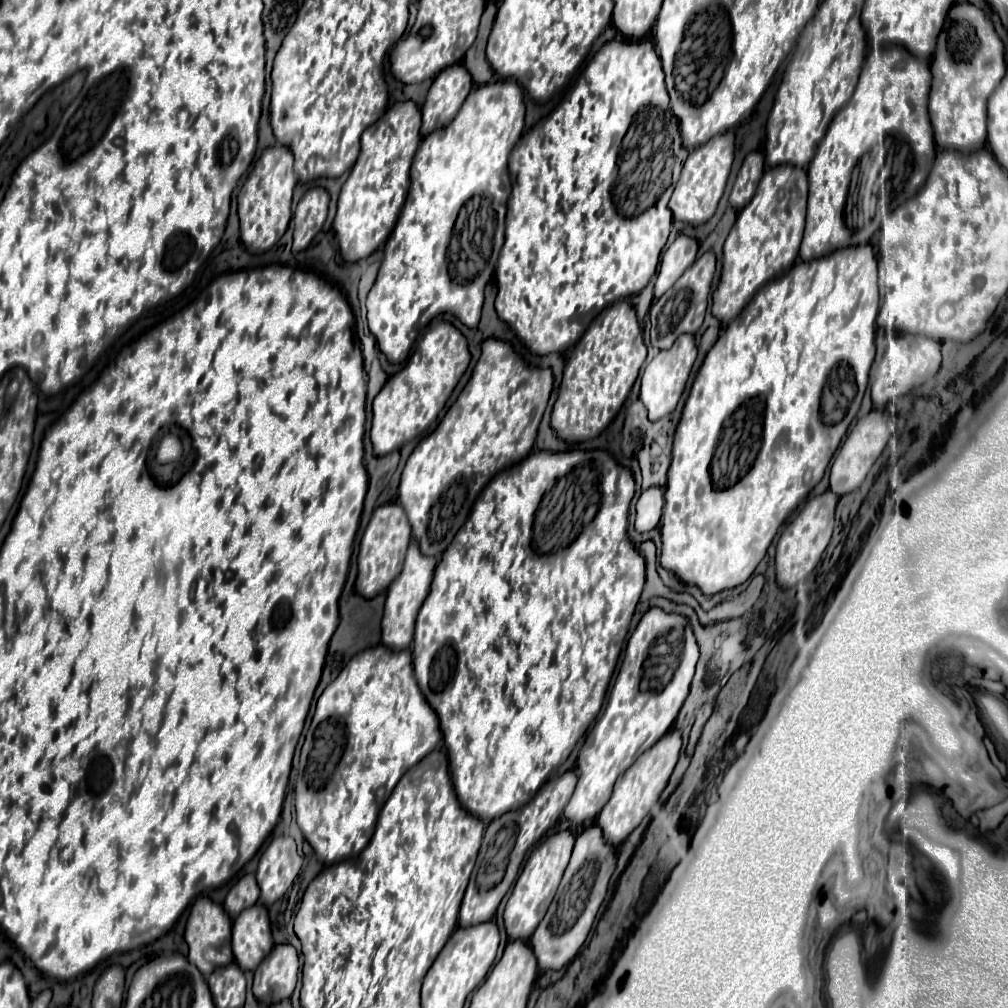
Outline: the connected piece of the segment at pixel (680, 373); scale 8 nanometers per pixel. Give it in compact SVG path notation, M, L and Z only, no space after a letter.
M681 334L677 338L677 342L673 342L671 348L659 350L653 356L653 360L645 366L645 370L641 374L641 394L639 394L639 398L649 412L649 420L659 420L661 416L667 416L675 410L695 358L697 358L697 346L695 346L693 334Z

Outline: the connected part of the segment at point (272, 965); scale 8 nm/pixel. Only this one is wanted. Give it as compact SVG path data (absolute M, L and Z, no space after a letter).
M275 944L271 954L257 966L253 994L265 1004L275 1004L291 996L297 984L299 958L291 944Z

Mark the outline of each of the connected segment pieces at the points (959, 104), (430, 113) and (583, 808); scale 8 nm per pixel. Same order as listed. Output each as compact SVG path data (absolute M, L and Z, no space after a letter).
M955 2L939 32L931 60L933 82L927 108L939 148L979 150L985 144L985 102L993 92L993 86L997 86L997 82L1001 82L1001 78L1005 76L1005 70L1005 50L1001 38L993 28L993 22L975 4Z
M453 64L441 70L441 74L437 74L437 78L433 80L427 92L427 100L421 108L423 112L421 134L425 136L437 126L449 124L453 114L457 114L463 100L471 92L471 88L473 80L463 64Z
M649 608L633 630L613 690L577 758L577 786L565 806L565 818L575 824L593 822L611 796L613 784L635 758L651 748L671 726L689 692L699 658L699 646L685 616Z

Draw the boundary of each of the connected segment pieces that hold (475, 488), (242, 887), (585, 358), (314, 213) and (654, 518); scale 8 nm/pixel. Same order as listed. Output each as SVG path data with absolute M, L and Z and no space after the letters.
M491 336L481 344L481 356L469 382L437 428L415 446L401 474L399 504L405 508L413 538L425 556L441 556L489 478L531 452L551 390L551 368L525 364L507 340Z
M245 874L227 892L223 908L231 918L235 918L245 906L253 906L257 898L259 898L259 886L255 882L255 874Z
M619 300L601 310L567 358L559 396L551 414L551 426L557 436L567 442L581 442L599 436L627 400L645 356L647 348L635 308L627 300Z
M311 188L299 200L297 210L293 214L295 224L293 252L305 250L313 240L313 236L321 230L327 218L327 206L329 206L329 194L325 188Z
M651 486L643 490L643 494L637 500L637 518L635 518L635 530L647 532L655 526L659 526L661 520L661 508L663 508L663 488Z

